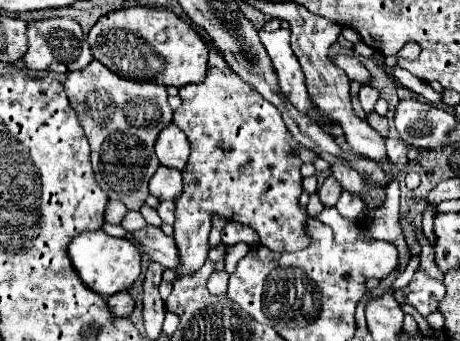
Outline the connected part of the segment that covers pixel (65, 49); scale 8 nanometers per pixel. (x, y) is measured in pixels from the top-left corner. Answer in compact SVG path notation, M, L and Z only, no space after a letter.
M41 19L27 27L27 53L23 57L25 65L33 71L55 71L69 73L83 69L91 61L91 49L79 23L73 19Z

